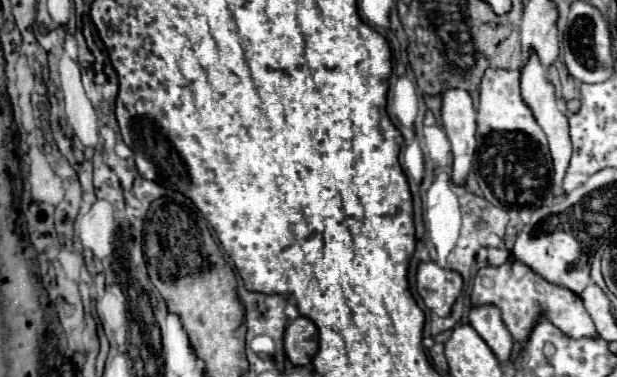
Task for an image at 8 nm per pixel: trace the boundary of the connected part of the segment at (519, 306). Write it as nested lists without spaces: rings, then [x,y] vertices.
[[[510,257],[500,267],[488,265],[488,267],[478,271],[478,275],[474,277],[474,289],[470,295],[470,305],[472,307],[478,307],[478,305],[498,307],[502,313],[502,321],[508,327],[510,335],[514,337],[514,341],[518,341],[522,345],[528,343],[528,337],[530,337],[532,329],[536,327],[536,321],[540,321],[542,317],[546,317],[552,325],[556,325],[566,337],[598,339],[594,323],[592,323],[592,319],[590,319],[588,311],[584,309],[582,299],[578,295],[574,295],[572,291],[568,291],[564,287],[558,287],[558,285],[544,281],[530,267],[516,261],[514,257]]]

